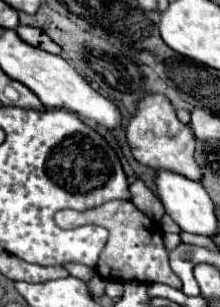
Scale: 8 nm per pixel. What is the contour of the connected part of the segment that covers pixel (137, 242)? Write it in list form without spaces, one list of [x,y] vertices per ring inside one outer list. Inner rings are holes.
[[[108,201],[106,205],[88,209],[88,211],[72,211],[72,209],[62,209],[54,215],[54,221],[60,229],[72,229],[72,227],[80,227],[80,225],[100,225],[106,227],[110,231],[108,243],[104,247],[104,253],[96,265],[98,273],[106,279],[106,281],[140,281],[140,283],[164,283],[170,285],[174,289],[182,287],[182,281],[172,273],[170,265],[168,265],[168,251],[164,247],[164,239],[162,239],[162,229],[160,225],[156,227],[156,223],[152,219],[148,219],[134,203],[130,201]]]

